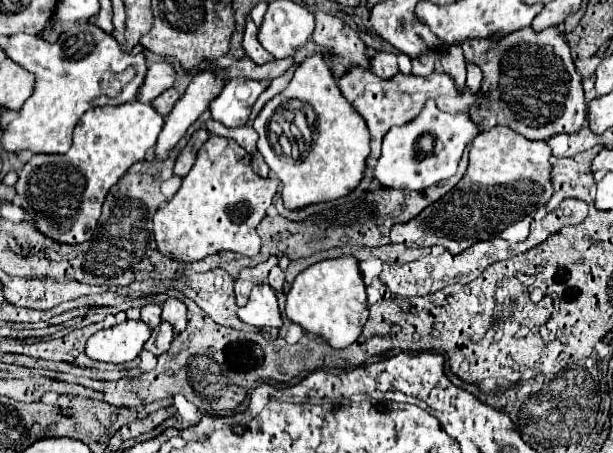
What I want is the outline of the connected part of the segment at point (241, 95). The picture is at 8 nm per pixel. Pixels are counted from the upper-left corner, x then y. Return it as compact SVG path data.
M229 80L225 90L211 102L209 110L213 120L219 120L223 126L227 128L241 128L249 124L249 116L253 110L253 104L257 102L259 94L269 86L269 80Z

